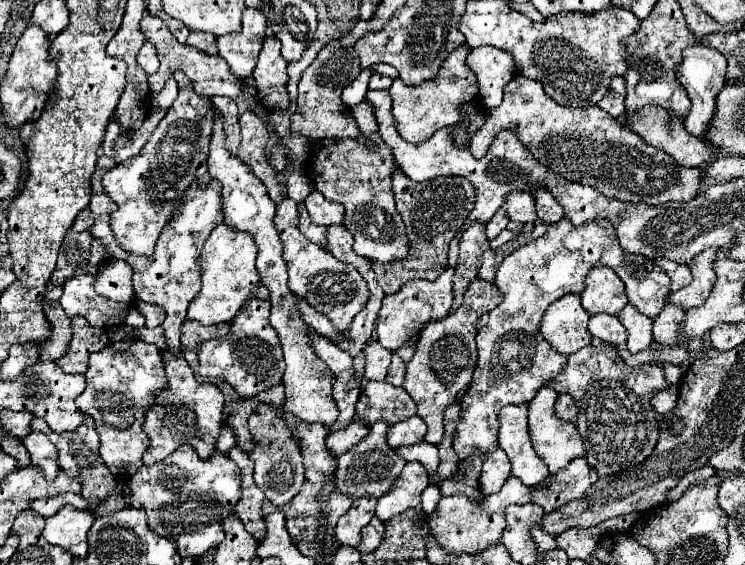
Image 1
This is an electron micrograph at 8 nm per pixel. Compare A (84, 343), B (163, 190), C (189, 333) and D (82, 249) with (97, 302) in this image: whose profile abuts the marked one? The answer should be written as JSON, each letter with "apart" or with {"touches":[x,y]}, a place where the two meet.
{"A":{"touches":[88,321]},"B":"apart","C":"apart","D":{"touches":[77,275]}}

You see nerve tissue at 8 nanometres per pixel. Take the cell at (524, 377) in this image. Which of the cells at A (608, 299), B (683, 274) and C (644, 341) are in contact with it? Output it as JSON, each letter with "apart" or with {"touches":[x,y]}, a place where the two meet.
{"A":{"touches":[614,273]},"B":{"touches":[665,272]},"C":{"touches":[640,311]}}

